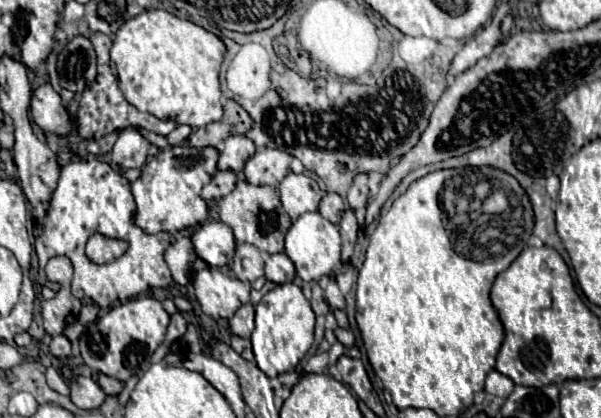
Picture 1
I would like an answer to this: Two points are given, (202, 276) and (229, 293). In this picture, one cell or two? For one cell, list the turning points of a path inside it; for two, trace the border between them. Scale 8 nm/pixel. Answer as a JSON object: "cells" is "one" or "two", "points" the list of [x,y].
{"cells":"one","points":[[217,287],[227,284]]}

